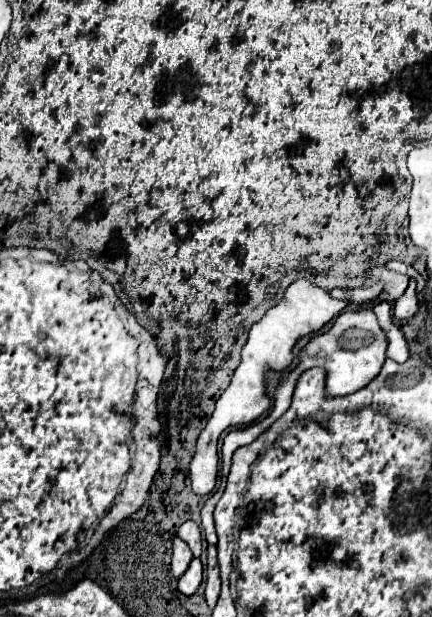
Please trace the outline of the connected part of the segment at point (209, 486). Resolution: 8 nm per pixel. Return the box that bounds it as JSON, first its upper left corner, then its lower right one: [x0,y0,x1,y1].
[190,279,347,495]

